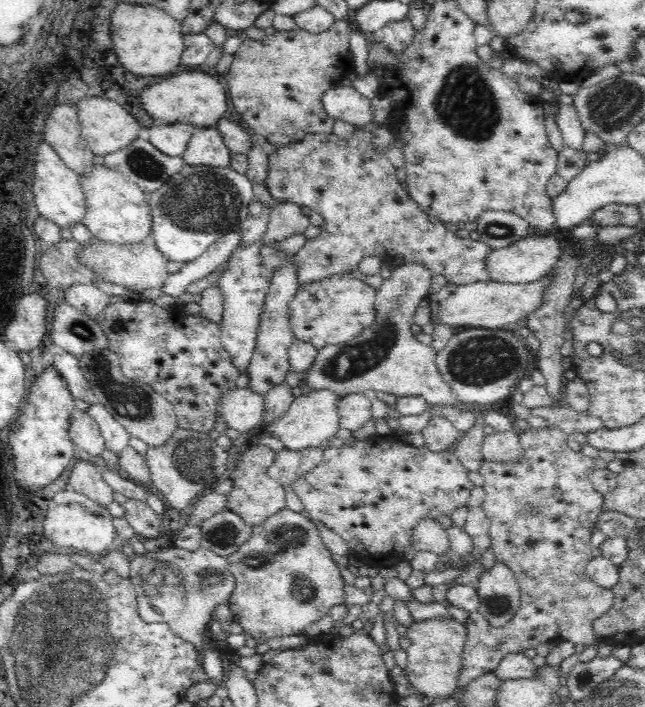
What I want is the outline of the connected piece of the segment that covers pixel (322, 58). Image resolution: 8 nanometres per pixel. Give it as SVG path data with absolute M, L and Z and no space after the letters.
M349 18L335 19L332 26L324 32L318 34L312 34L300 27L296 27L294 30L289 31L276 31L272 35L266 35L262 40L254 40L246 38L243 40L239 49L233 54L233 61L229 68L229 71L223 74L223 77L228 82L228 94L230 94L230 100L236 108L236 112L240 114L240 123L249 130L253 135L264 136L266 140L273 143L277 148L282 146L290 146L302 138L306 138L310 133L332 133L332 126L334 126L335 120L326 114L324 107L322 107L322 101L320 98L328 91L333 88L338 77L345 76L353 67L353 54L350 51L349 40L352 26L349 22Z

